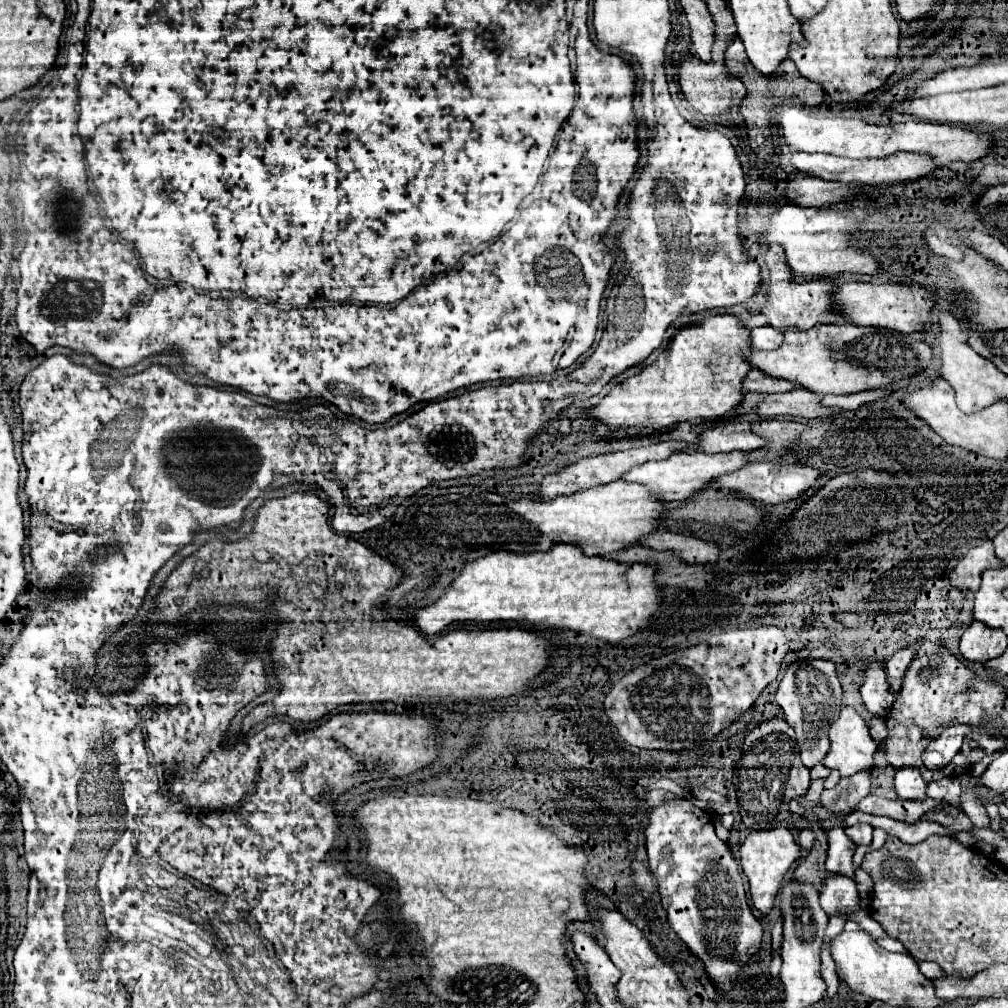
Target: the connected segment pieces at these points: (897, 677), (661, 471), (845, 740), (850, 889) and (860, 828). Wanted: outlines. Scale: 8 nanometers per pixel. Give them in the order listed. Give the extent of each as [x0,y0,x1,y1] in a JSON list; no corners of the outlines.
[[884,648,914,694],[622,452,748,506],[824,706,878,776],[820,872,858,916],[846,824,872,844]]

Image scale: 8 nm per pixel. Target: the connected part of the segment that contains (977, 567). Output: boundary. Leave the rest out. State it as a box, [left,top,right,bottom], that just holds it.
[950,540,1002,592]

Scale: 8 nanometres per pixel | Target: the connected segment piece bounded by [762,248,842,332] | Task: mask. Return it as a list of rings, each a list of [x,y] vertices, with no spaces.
[[[768,248],[764,252],[764,262],[770,272],[768,292],[766,292],[766,306],[762,308],[762,314],[768,318],[770,326],[774,330],[808,330],[814,324],[842,324],[842,318],[834,312],[830,302],[832,284],[826,280],[794,280],[790,276],[790,270],[786,268],[786,260],[782,256],[782,248]]]

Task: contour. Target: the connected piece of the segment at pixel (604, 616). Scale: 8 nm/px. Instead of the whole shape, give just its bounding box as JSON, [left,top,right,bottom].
[416,544,660,642]

